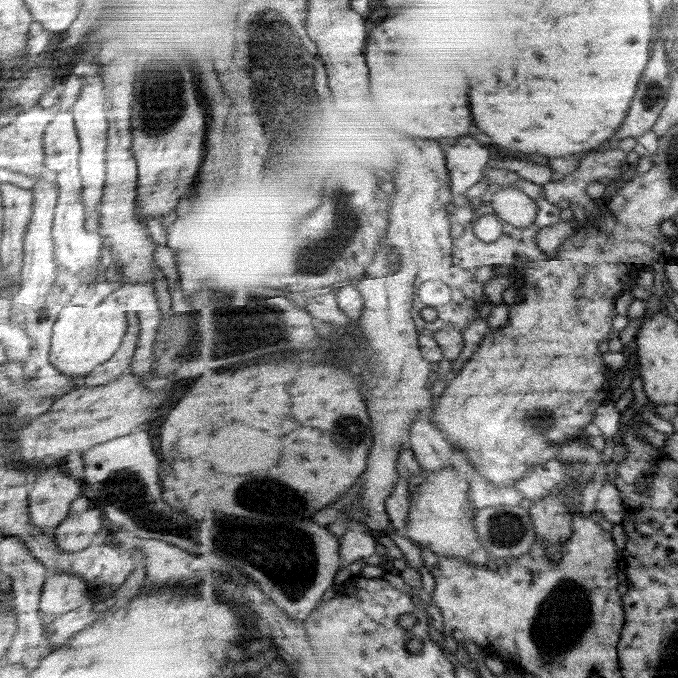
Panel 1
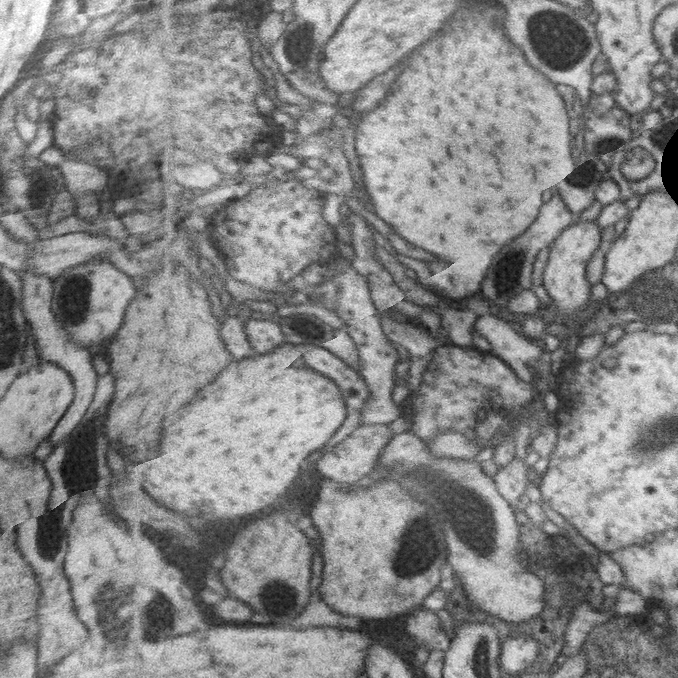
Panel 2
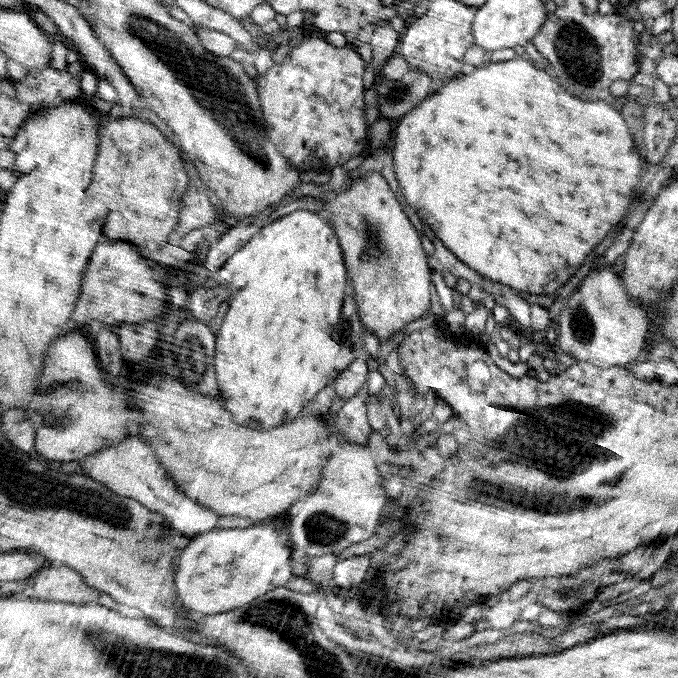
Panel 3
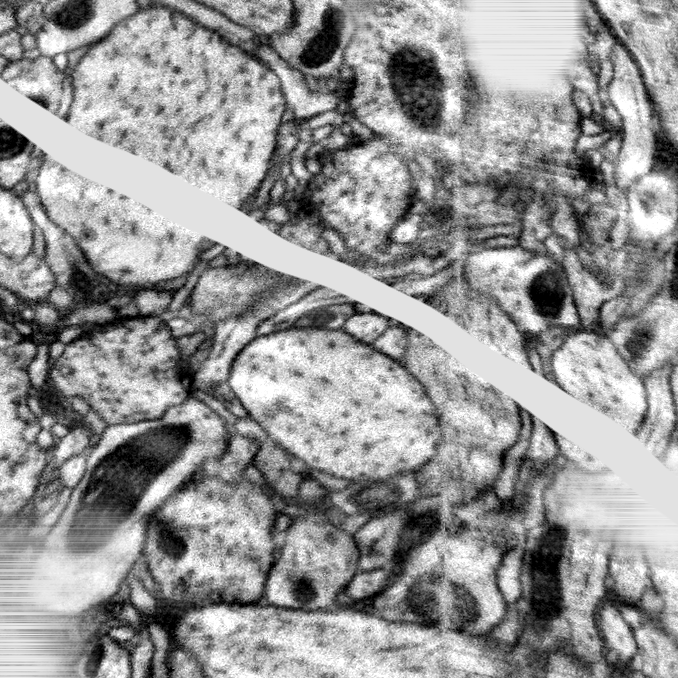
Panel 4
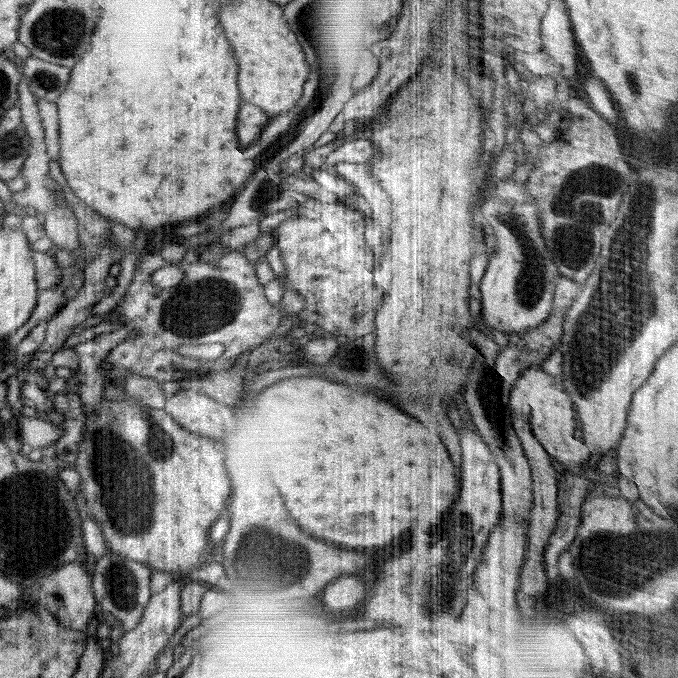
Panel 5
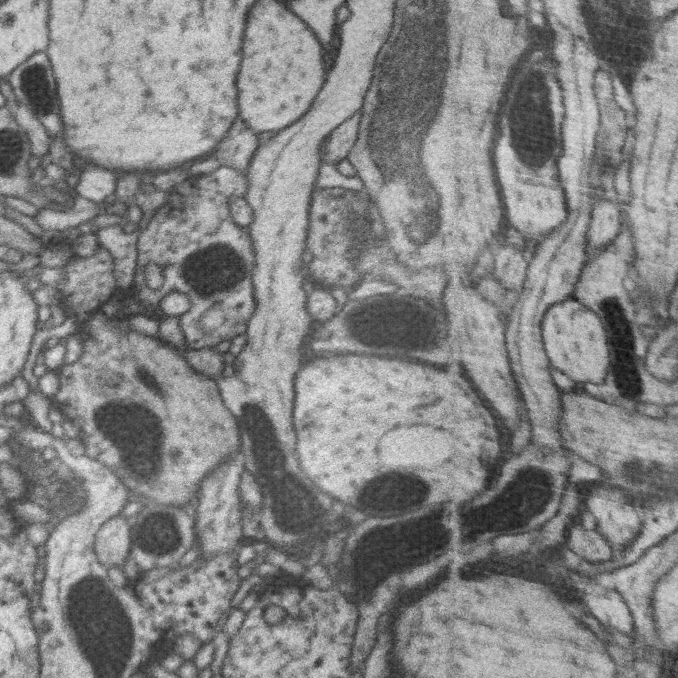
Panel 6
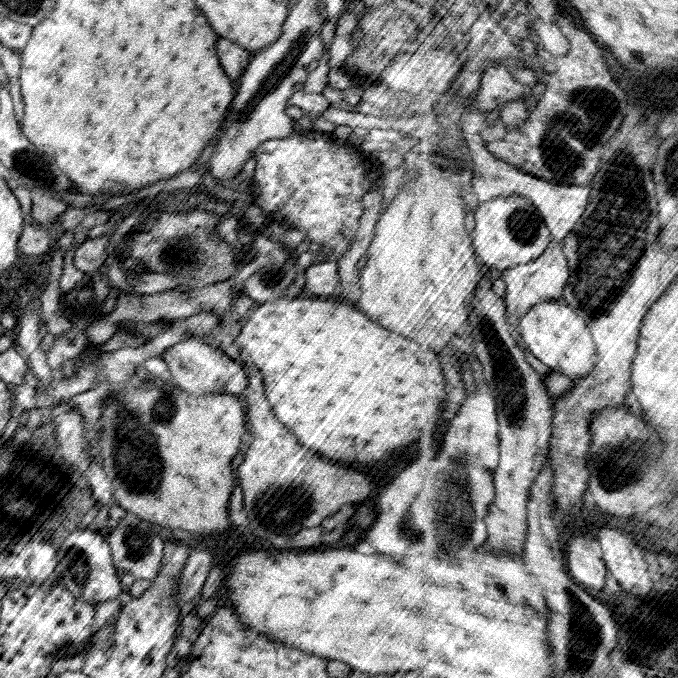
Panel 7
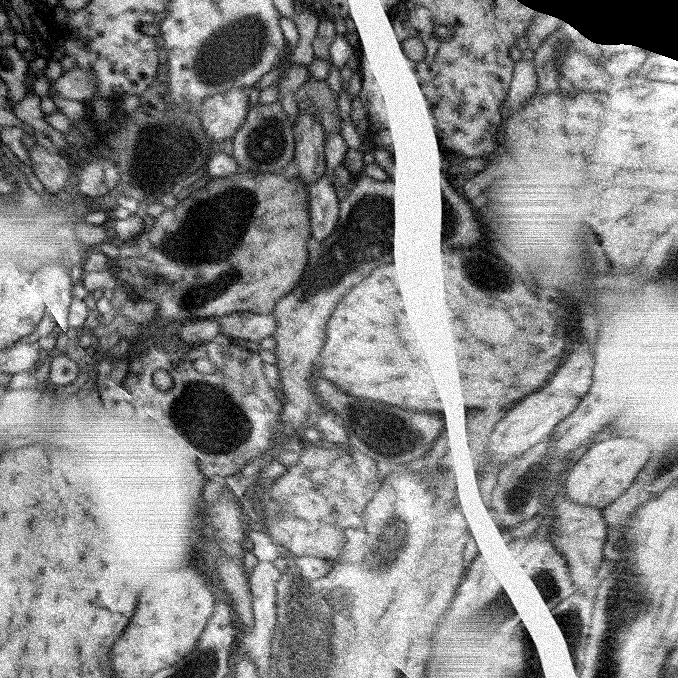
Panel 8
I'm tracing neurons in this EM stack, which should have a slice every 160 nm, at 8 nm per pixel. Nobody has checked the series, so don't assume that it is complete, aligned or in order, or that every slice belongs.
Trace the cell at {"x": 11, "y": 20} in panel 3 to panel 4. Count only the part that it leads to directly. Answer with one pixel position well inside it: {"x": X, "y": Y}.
{"x": 105, "y": 669}

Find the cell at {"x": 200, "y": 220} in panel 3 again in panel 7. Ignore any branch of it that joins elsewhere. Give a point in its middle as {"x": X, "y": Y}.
{"x": 198, "y": 369}

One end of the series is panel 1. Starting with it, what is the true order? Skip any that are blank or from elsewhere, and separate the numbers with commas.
1, 6, 8, 5, 7, 2, 4, 3

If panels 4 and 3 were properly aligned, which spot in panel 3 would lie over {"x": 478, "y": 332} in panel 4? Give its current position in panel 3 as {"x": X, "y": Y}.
{"x": 315, "y": 463}

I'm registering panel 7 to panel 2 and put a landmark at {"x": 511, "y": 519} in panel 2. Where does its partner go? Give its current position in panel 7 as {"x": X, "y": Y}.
{"x": 51, "y": 445}

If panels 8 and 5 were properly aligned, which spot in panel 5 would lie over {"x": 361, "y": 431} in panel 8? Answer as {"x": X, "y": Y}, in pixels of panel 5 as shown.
{"x": 337, "y": 356}

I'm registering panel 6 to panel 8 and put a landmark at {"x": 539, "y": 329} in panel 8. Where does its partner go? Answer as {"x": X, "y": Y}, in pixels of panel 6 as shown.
{"x": 462, "y": 458}

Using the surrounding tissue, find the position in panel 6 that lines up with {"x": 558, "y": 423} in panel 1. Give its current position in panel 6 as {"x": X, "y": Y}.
{"x": 102, "y": 422}

